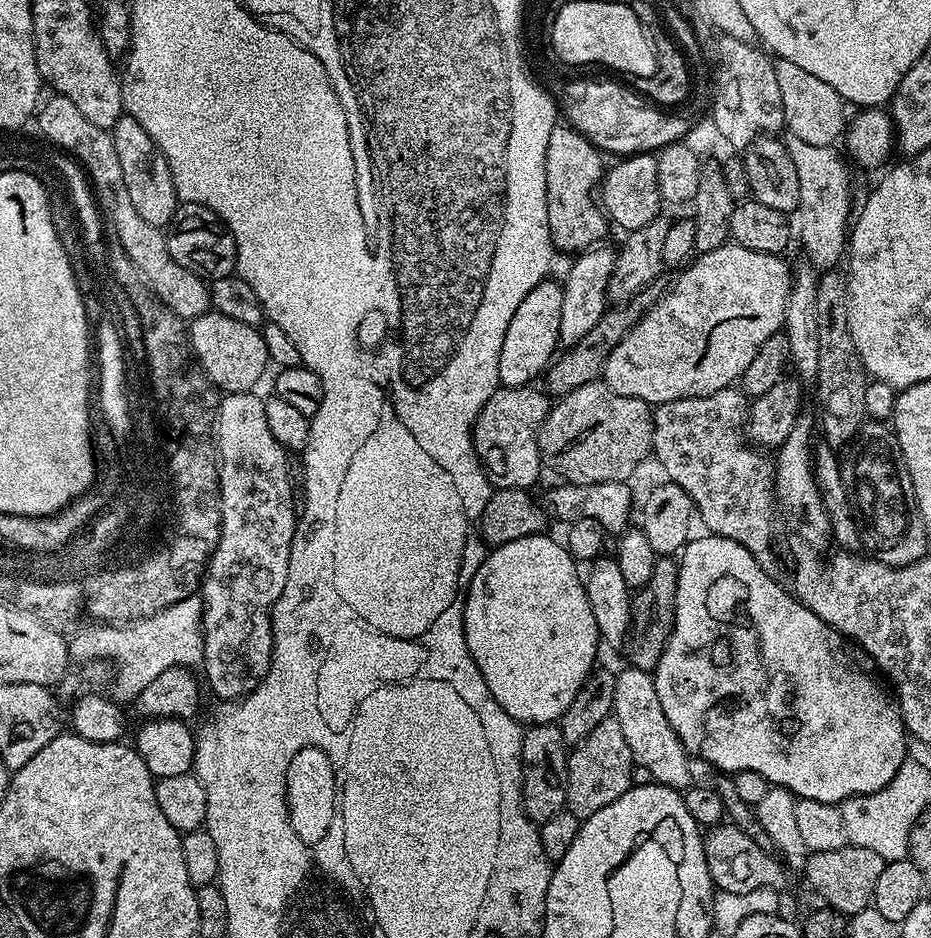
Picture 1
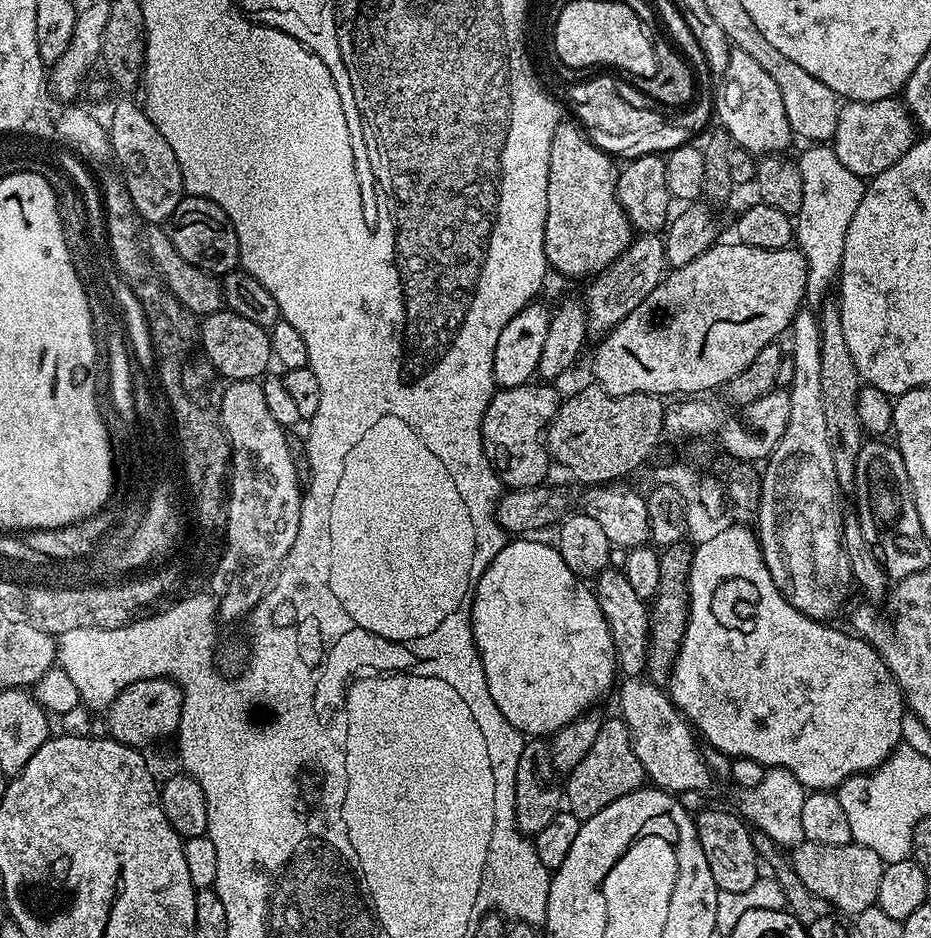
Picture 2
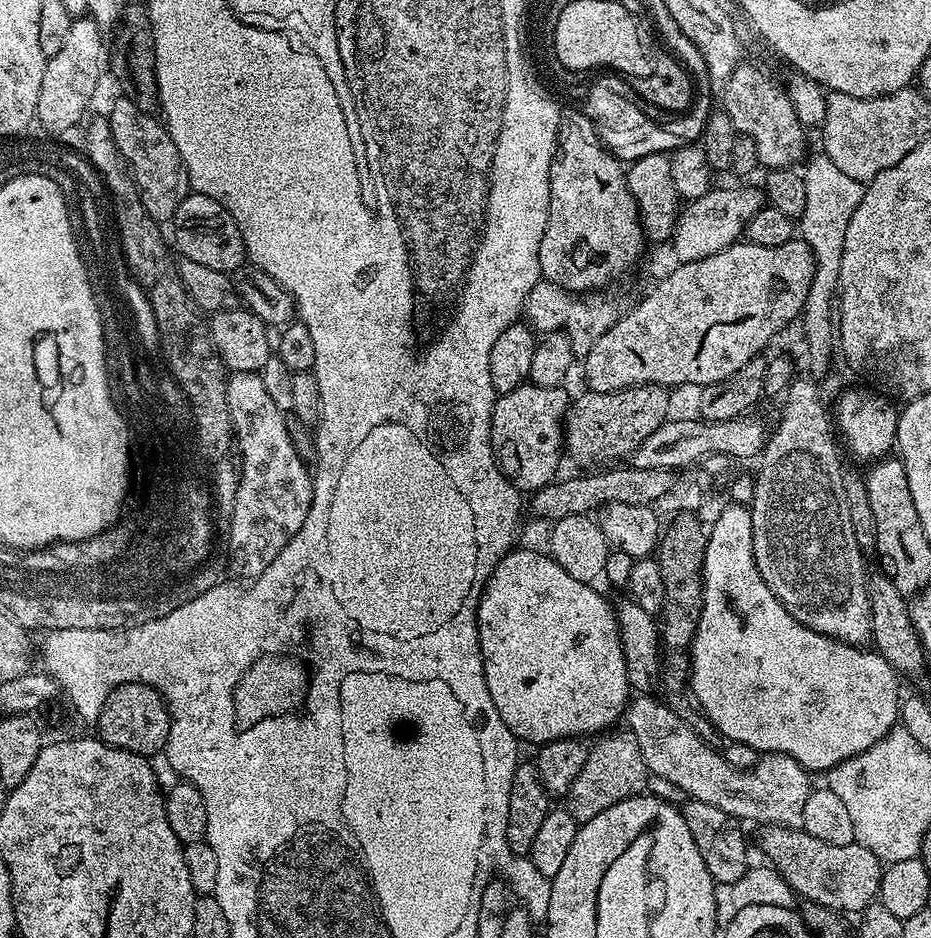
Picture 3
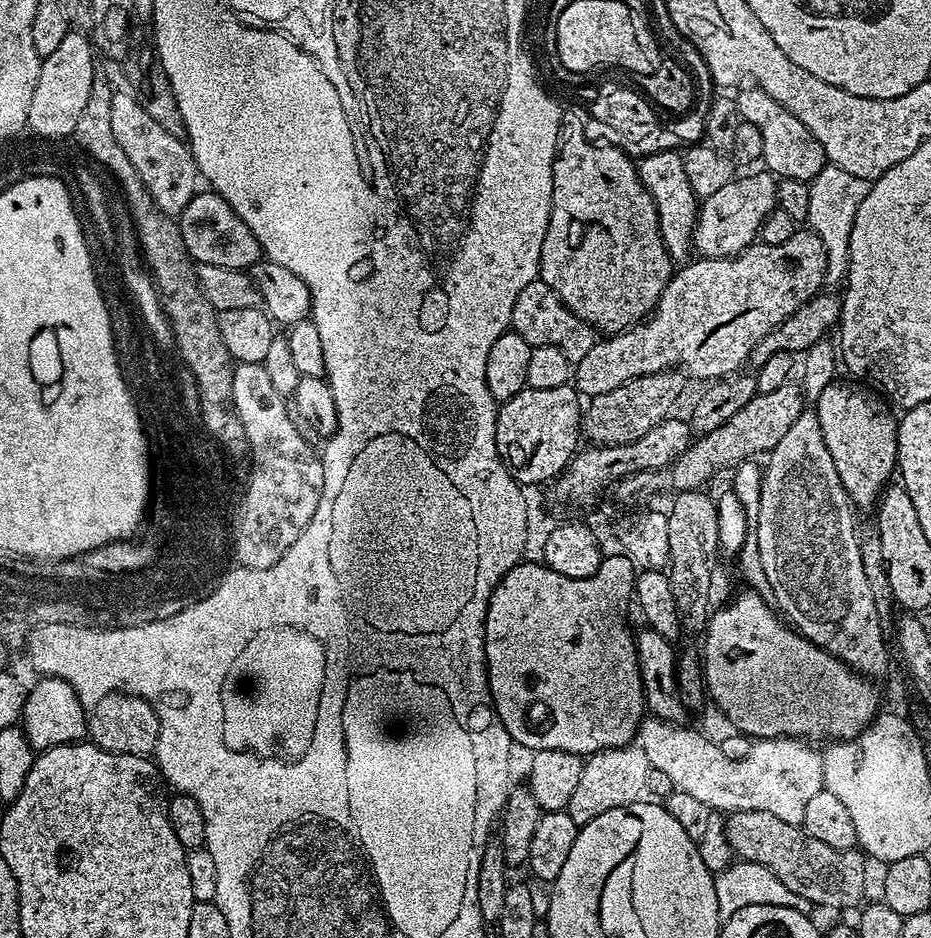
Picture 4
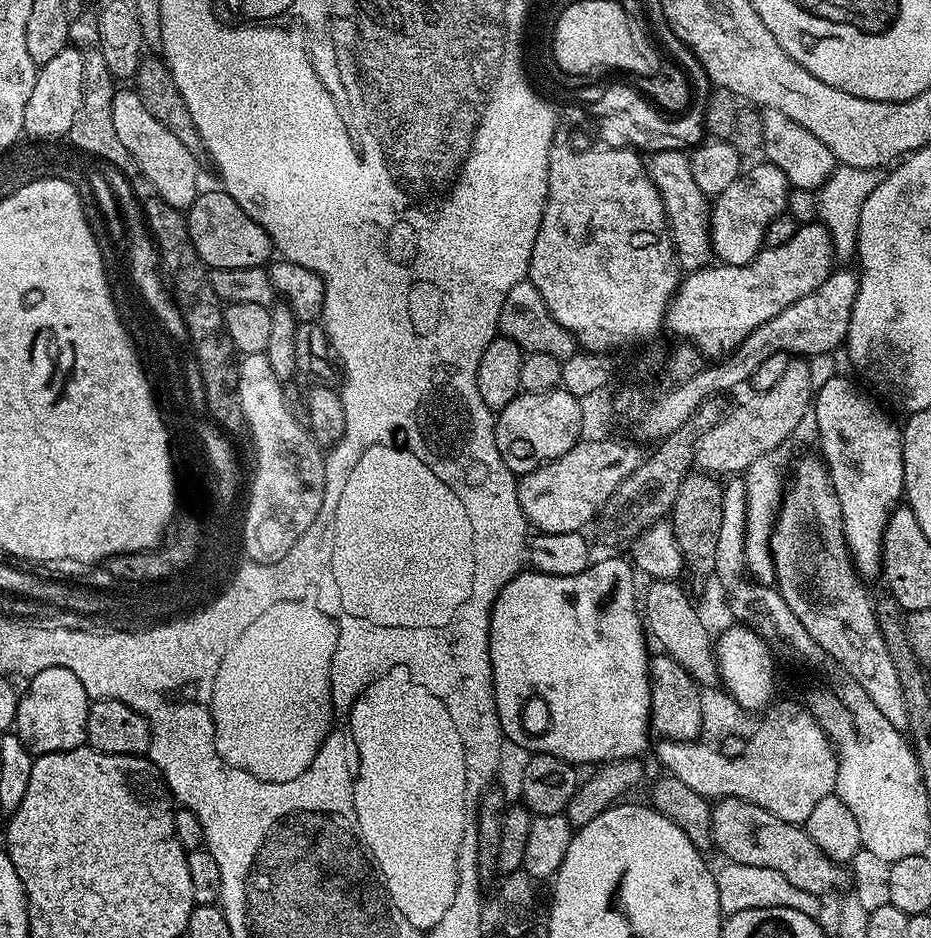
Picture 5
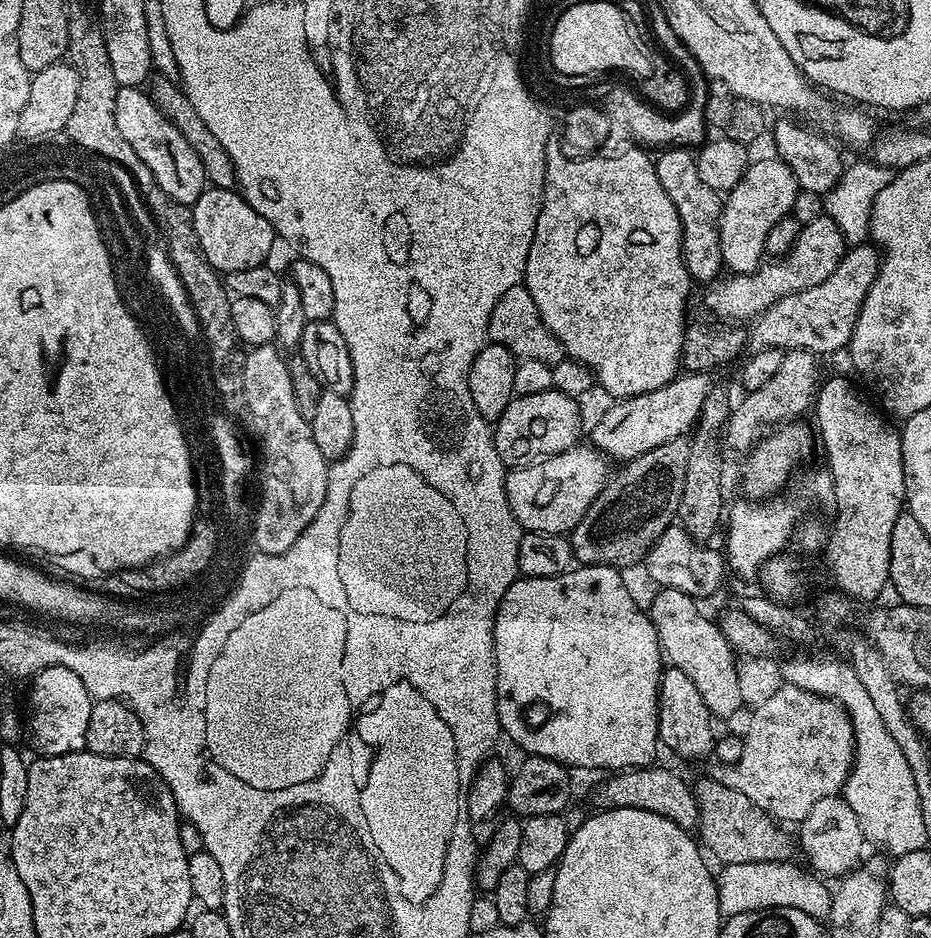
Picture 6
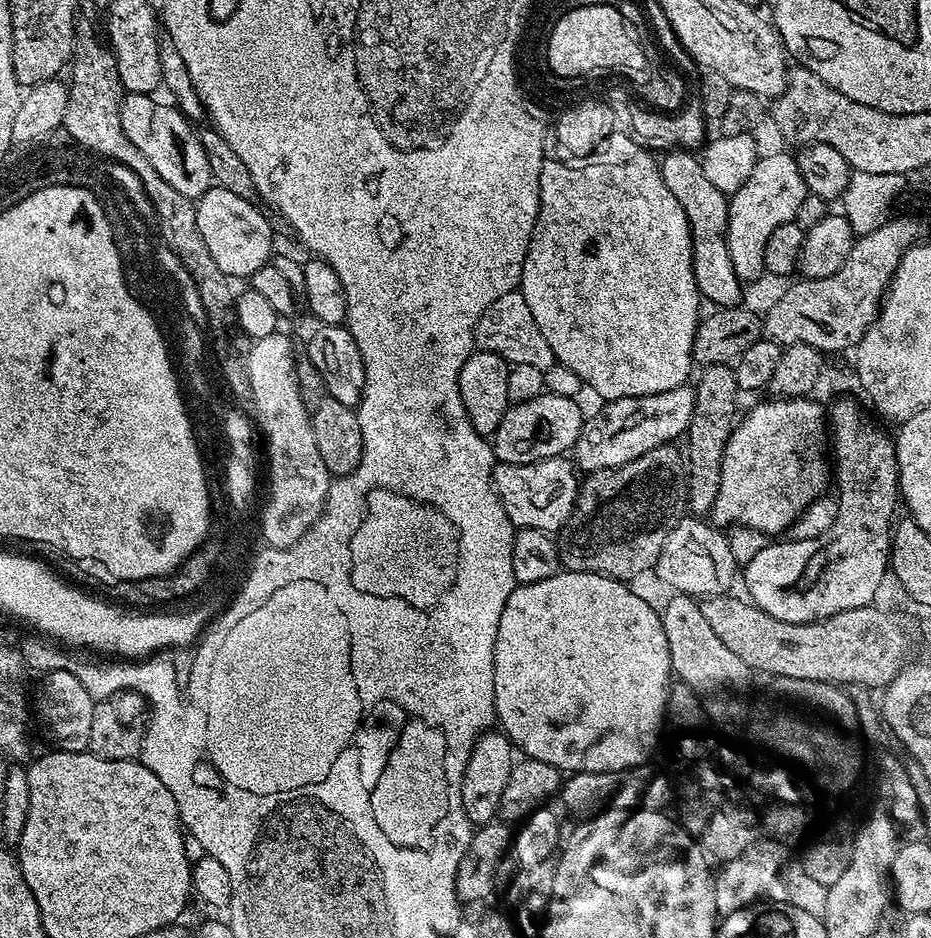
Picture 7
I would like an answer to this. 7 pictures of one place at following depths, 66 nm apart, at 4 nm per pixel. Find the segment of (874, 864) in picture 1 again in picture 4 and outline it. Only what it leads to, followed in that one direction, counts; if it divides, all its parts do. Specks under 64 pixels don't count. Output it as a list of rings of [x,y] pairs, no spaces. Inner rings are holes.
[[[762,810],[731,813],[726,820],[726,834],[733,853],[740,860],[749,860],[766,866],[766,870],[774,870],[783,884],[794,890],[794,894],[806,898],[809,905],[852,908],[865,899],[868,868],[864,865],[863,854],[856,848],[834,850],[834,846],[826,846],[826,842],[810,838],[801,825],[782,822],[782,818],[774,818],[774,814]]]

